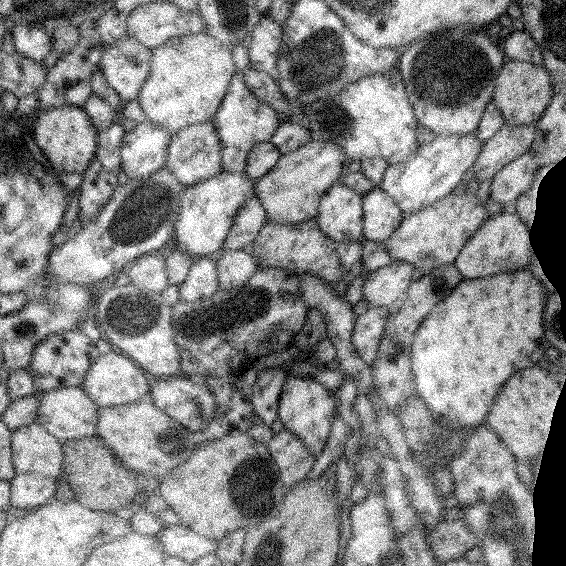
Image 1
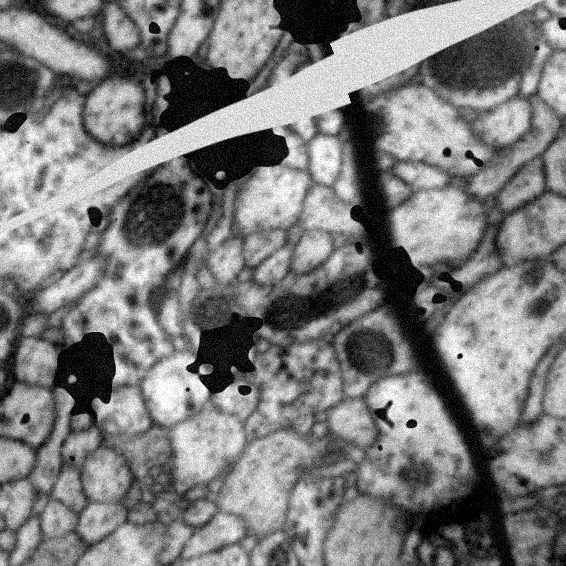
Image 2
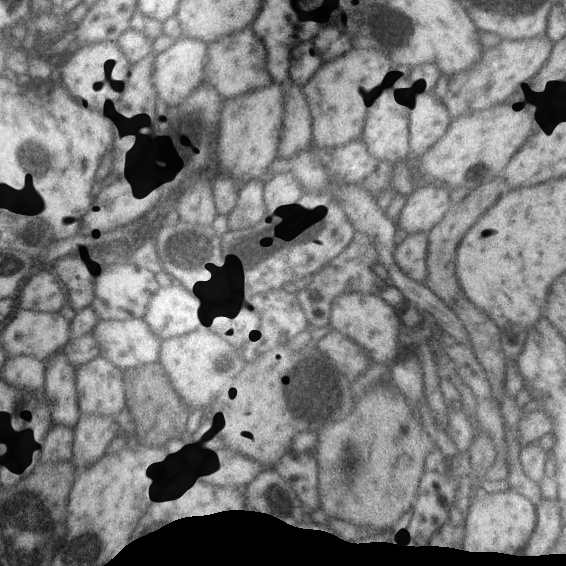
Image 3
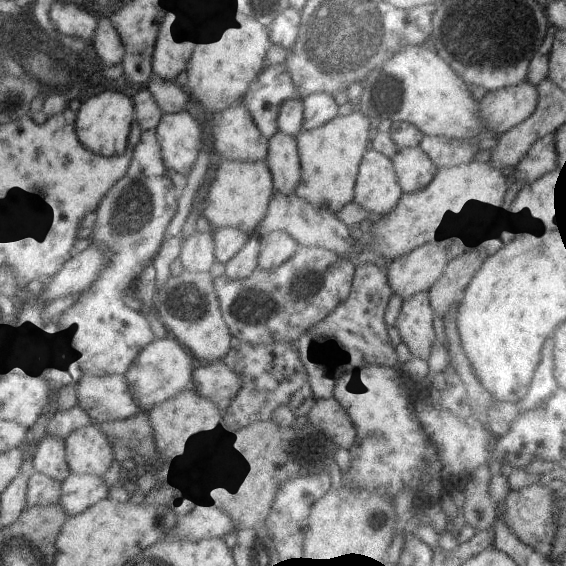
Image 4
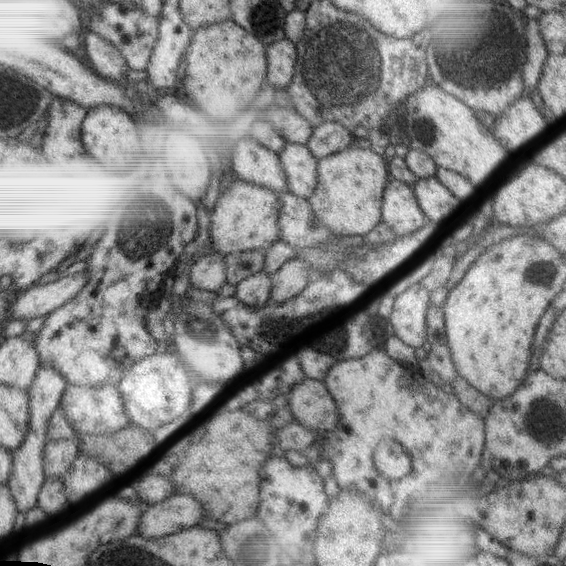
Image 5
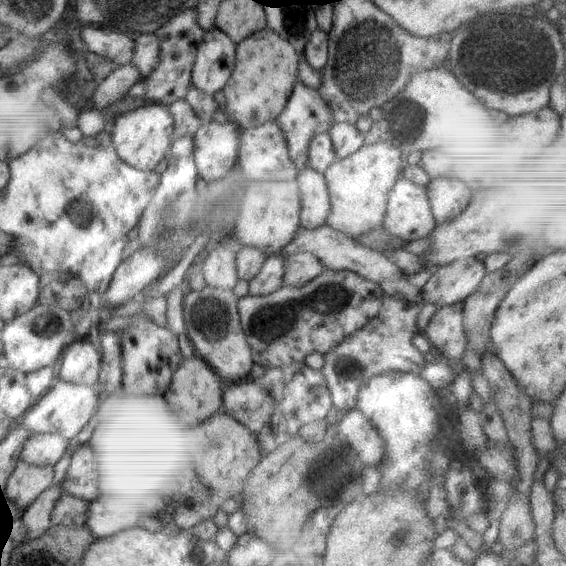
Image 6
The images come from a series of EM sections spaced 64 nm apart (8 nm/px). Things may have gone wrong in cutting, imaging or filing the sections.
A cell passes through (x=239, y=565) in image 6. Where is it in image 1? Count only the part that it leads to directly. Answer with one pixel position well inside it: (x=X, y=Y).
(x=179, y=542)

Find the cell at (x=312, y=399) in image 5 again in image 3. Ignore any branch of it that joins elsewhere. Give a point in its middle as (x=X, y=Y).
(x=351, y=358)

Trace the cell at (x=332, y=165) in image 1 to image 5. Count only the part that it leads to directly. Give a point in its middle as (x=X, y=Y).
(x=349, y=201)

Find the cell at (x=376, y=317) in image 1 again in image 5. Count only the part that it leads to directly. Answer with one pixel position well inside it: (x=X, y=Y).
(x=410, y=310)

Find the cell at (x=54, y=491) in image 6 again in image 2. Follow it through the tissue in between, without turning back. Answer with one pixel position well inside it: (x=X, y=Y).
(x=29, y=536)

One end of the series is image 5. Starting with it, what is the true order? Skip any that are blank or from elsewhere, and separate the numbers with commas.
5, 2, 4, 6, 3, 1

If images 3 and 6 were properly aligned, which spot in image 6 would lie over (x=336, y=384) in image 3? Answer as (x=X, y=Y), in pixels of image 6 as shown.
(x=356, y=468)

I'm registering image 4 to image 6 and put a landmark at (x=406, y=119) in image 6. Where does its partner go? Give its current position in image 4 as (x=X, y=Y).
(x=382, y=86)

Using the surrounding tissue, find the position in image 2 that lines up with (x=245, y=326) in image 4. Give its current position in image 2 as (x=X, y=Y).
(x=274, y=331)

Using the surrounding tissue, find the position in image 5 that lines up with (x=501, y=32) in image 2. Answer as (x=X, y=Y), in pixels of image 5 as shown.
(x=496, y=30)

